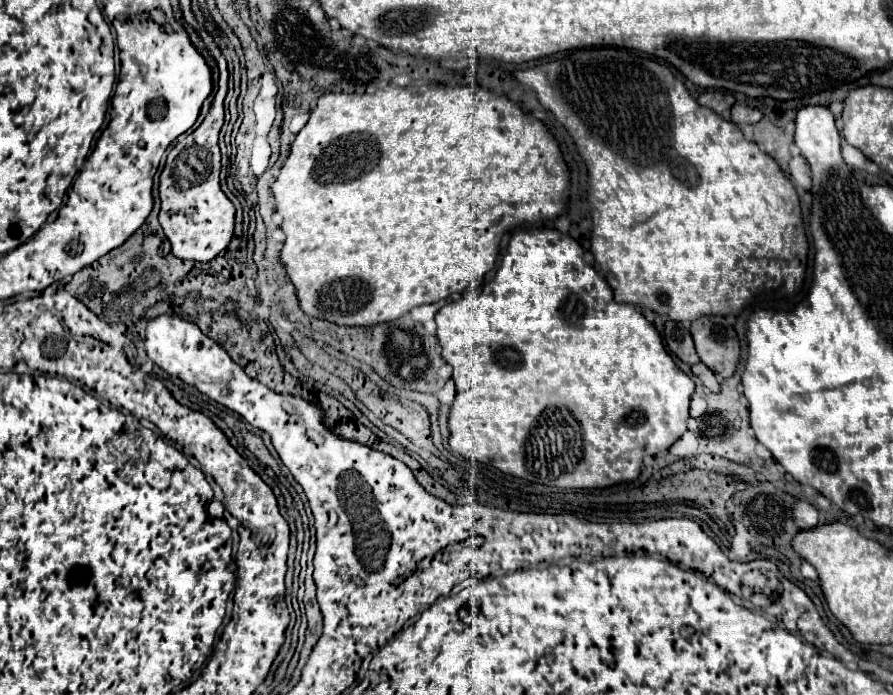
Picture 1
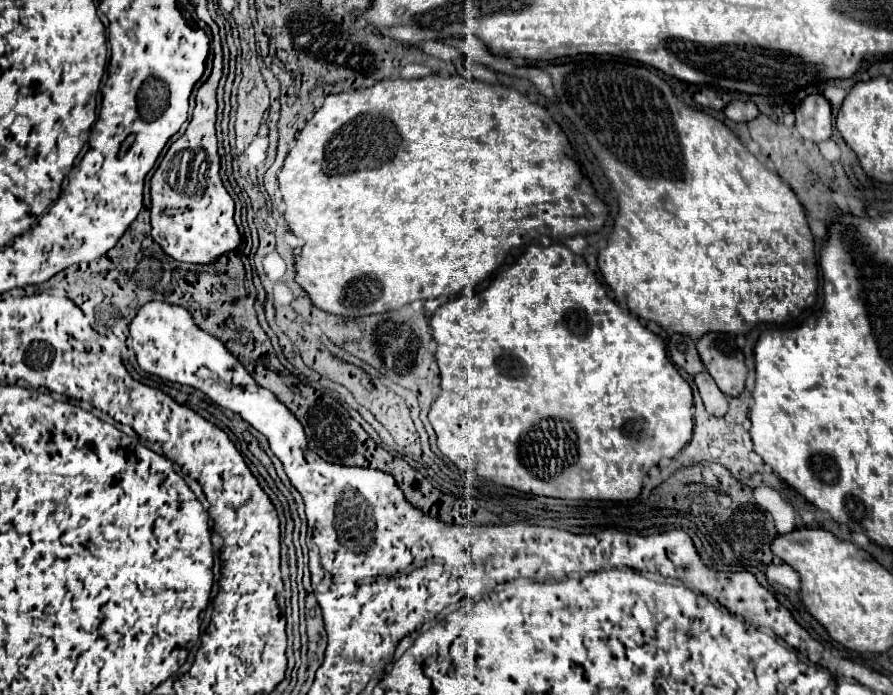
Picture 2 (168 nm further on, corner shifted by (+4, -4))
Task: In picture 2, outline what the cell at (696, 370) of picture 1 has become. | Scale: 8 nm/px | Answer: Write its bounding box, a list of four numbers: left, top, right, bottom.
[694,370,728,418]

